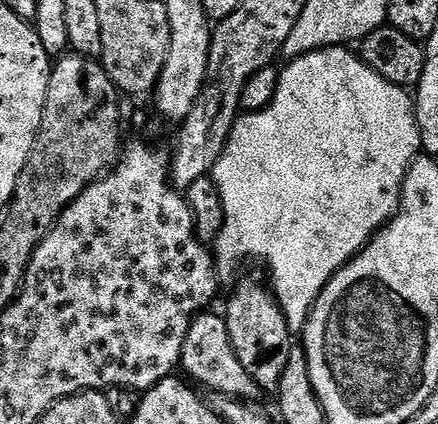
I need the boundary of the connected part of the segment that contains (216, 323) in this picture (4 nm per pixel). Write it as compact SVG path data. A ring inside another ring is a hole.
M206 310L199 316L194 316L191 326L187 330L187 338L183 342L181 351L180 371L194 385L202 389L209 388L210 393L218 392L236 400L256 401L262 395L261 387L243 370L243 362L235 358L235 346L231 346L231 334L227 334L227 322L224 315Z

